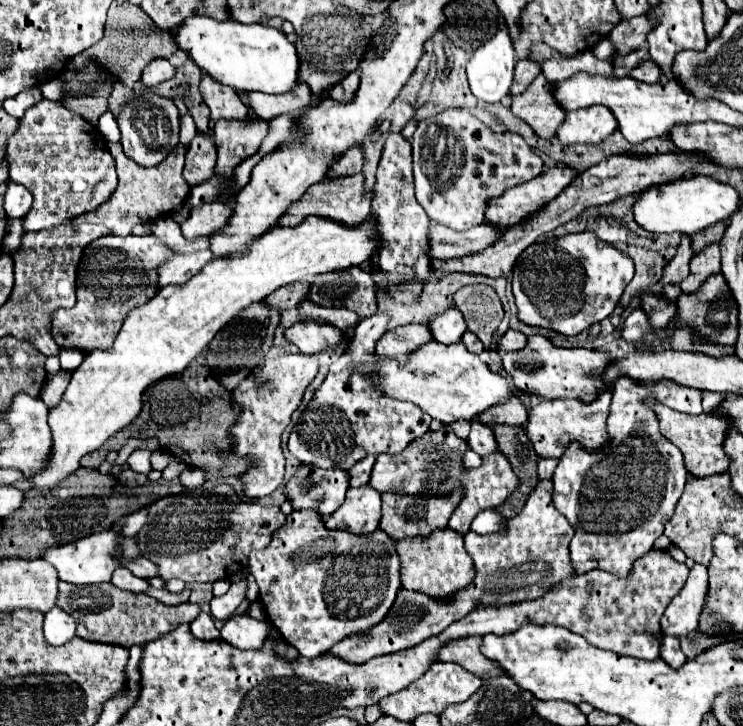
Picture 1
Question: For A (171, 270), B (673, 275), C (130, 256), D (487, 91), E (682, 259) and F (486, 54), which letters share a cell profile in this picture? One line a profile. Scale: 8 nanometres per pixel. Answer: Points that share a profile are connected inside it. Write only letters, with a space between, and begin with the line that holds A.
A
B E
C
D F

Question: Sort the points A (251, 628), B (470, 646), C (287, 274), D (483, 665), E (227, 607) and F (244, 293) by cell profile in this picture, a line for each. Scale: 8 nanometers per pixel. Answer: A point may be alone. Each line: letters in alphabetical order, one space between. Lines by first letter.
A
B D
C F
E

